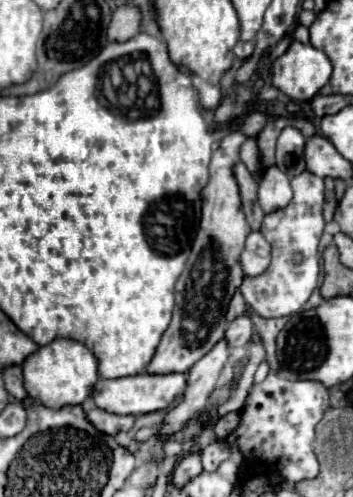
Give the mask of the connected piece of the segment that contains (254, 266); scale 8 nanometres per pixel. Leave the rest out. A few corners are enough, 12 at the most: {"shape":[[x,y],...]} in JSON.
{"shape":[[262,233],[248,235],[242,251],[244,275],[264,273],[270,245]]}

